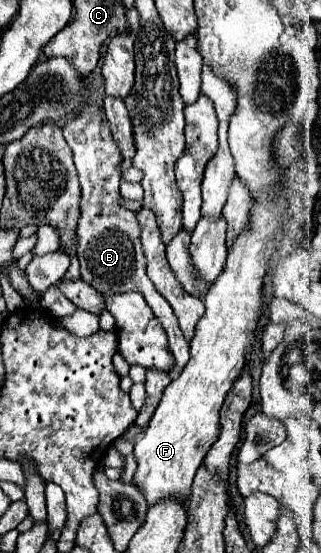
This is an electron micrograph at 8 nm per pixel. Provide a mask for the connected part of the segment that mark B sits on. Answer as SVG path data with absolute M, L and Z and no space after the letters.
M85 105L81 113L63 127L67 145L73 151L79 185L81 185L81 215L77 221L77 253L81 261L81 279L93 285L99 293L141 291L153 309L157 321L163 325L169 341L169 351L175 357L173 373L177 375L189 361L189 345L177 325L171 305L157 293L145 275L145 255L139 243L139 225L133 211L119 205L119 163L121 155L111 139L109 123L97 105Z

